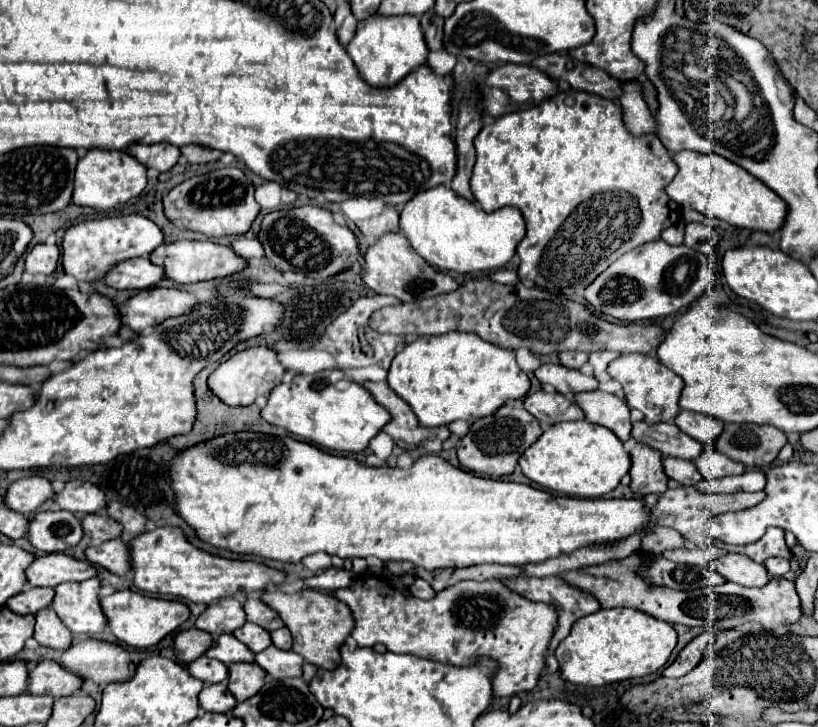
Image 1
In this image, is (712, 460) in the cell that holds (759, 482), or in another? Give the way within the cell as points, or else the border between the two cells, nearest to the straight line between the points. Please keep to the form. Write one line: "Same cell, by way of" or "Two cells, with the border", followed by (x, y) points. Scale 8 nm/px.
Two cells, with the border (704, 478), (710, 480), (722, 479), (723, 477), (728, 477), (731, 475), (741, 475), (741, 473), (744, 473), (747, 469)

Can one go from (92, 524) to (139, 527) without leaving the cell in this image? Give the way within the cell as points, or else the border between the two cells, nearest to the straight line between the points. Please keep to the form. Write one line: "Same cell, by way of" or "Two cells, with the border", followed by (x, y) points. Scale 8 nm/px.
Two cells, with the border (104, 512), (107, 512), (109, 517), (112, 517), (117, 523), (122, 525), (123, 532), (120, 538)

